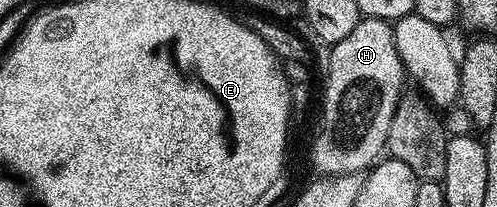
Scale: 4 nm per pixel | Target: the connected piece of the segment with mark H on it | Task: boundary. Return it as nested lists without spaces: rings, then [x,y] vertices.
[[[361,18],[358,26],[354,26],[354,30],[350,30],[342,42],[331,45],[329,52],[332,53],[328,56],[328,81],[324,84],[324,121],[312,144],[312,164],[317,168],[317,173],[337,176],[363,169],[363,164],[371,165],[381,155],[379,152],[385,151],[391,119],[405,91],[406,73],[400,60],[400,49],[396,46],[393,25],[386,20]]]

